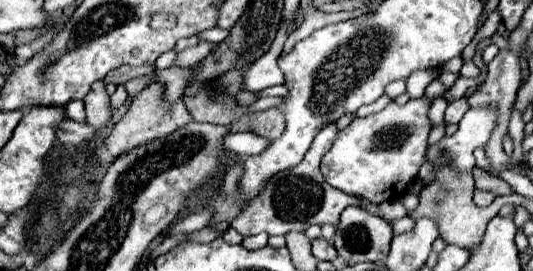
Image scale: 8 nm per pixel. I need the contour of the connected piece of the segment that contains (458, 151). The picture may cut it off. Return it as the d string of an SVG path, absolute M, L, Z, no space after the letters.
M494 104L470 108L458 124L458 132L450 138L436 142L428 156L434 166L452 164L460 172L470 172L474 168L474 150L486 148L498 122L498 108Z

